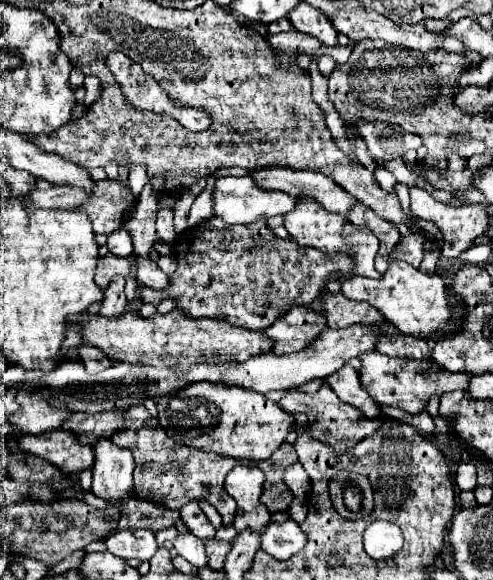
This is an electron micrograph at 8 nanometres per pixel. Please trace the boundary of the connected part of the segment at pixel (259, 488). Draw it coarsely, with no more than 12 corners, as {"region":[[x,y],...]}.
{"region":[[235,466],[225,492],[237,500],[235,530],[265,532],[269,510],[261,504],[265,474]]}

